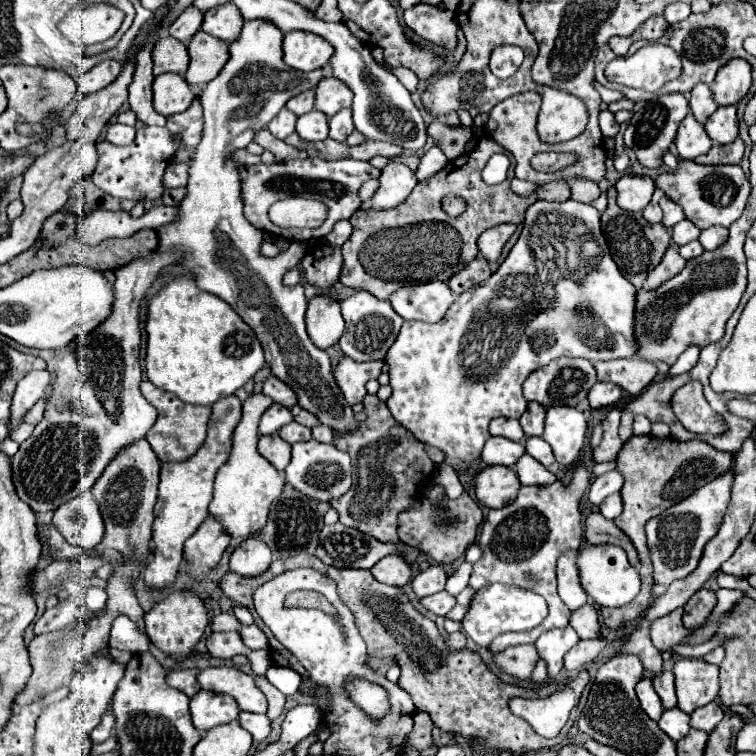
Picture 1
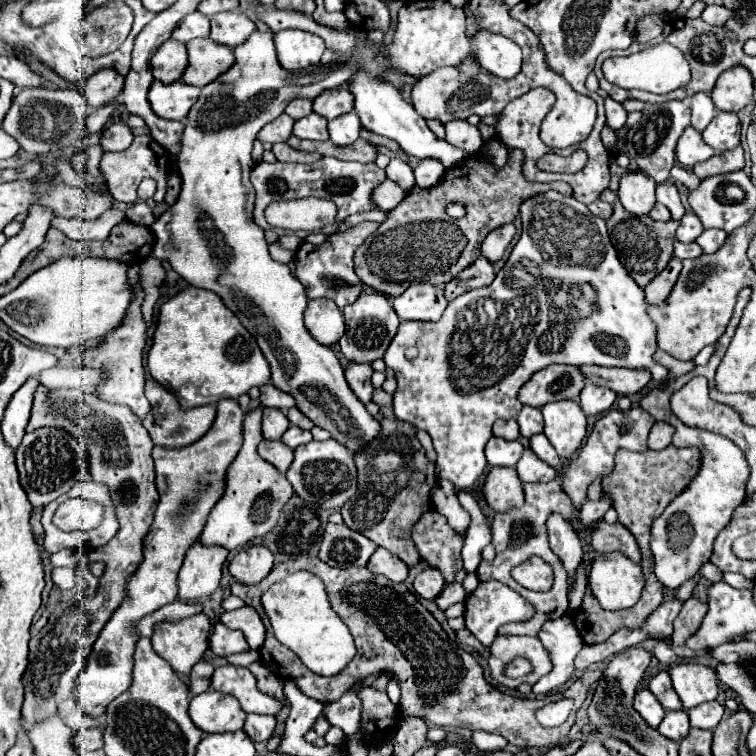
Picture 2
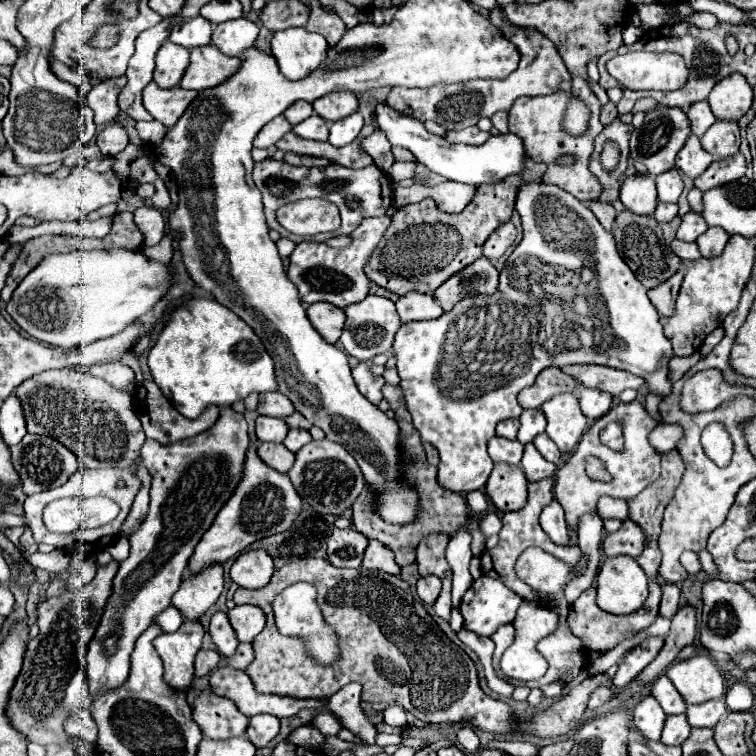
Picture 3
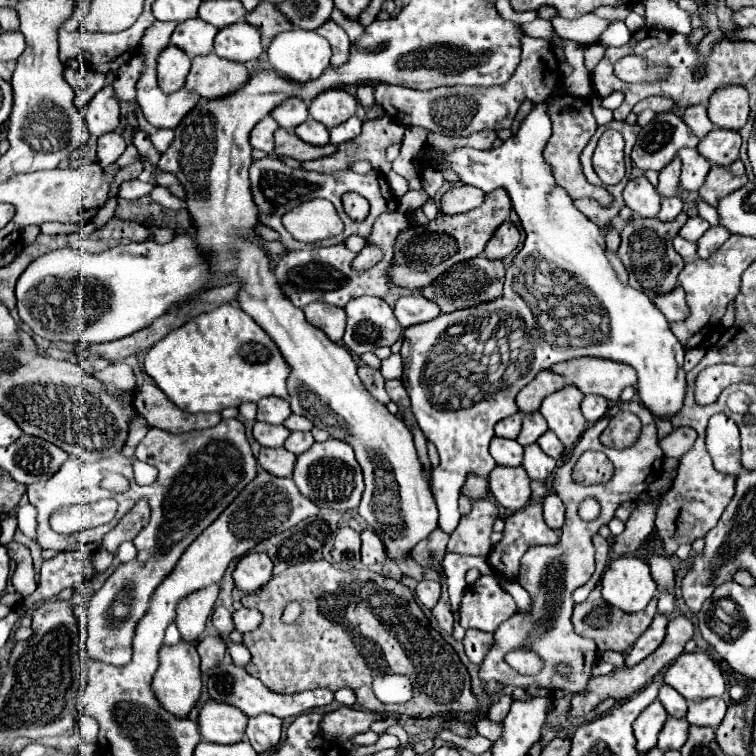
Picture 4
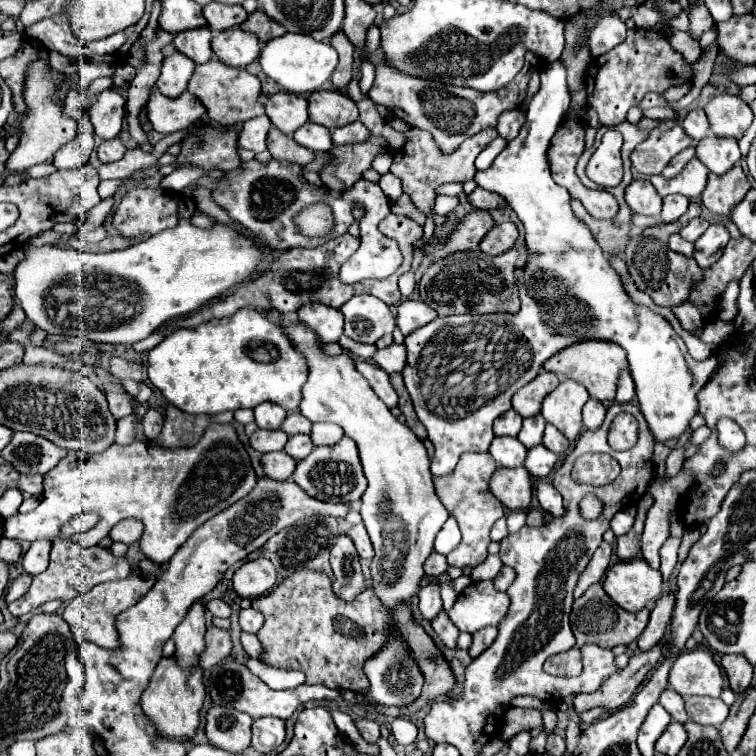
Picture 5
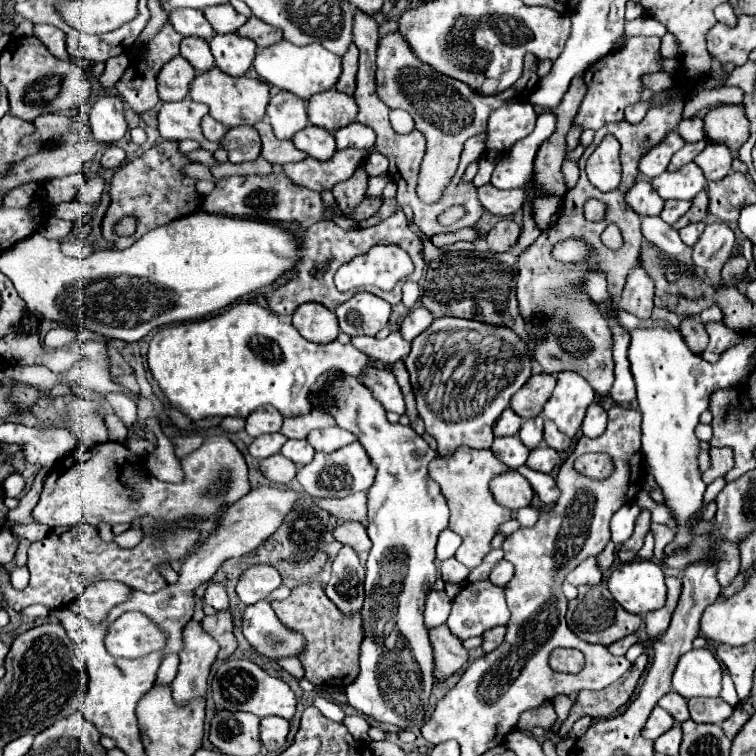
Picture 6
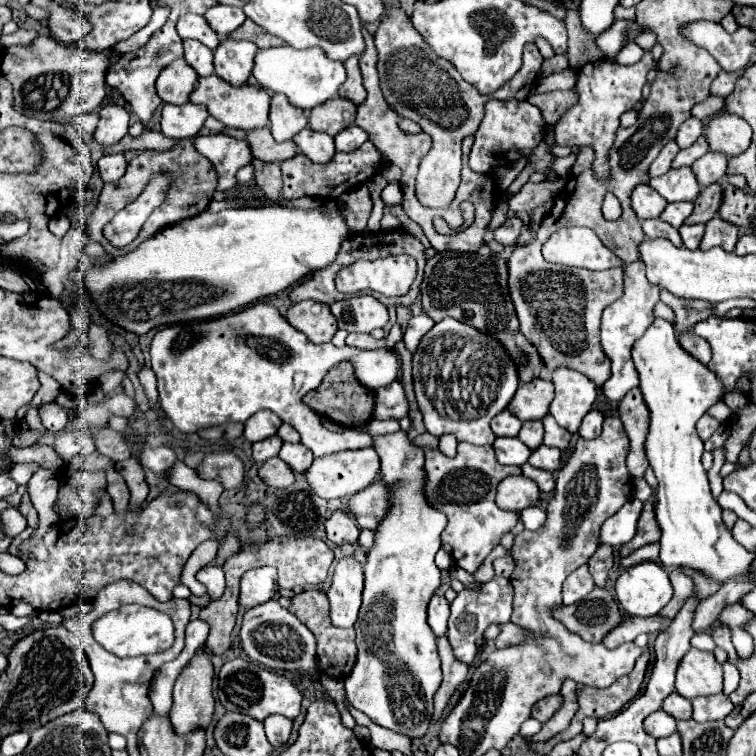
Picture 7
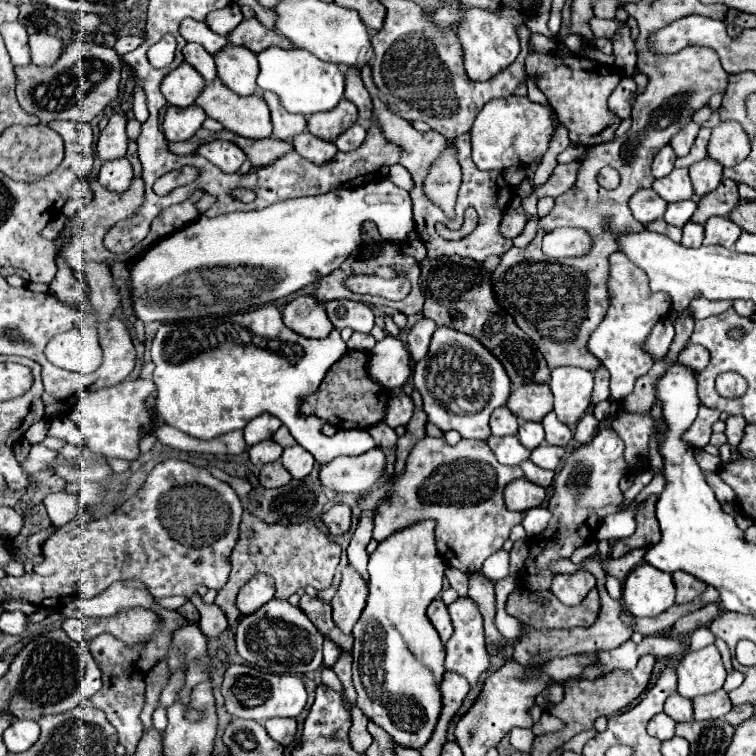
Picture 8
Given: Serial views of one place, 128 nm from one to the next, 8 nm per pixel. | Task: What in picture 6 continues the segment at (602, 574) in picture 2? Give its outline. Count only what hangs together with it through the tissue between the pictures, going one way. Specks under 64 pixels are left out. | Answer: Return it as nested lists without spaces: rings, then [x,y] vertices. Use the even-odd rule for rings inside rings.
[[[636,560],[618,566],[610,572],[606,584],[614,600],[632,614],[662,608],[666,600],[664,572],[652,560]]]

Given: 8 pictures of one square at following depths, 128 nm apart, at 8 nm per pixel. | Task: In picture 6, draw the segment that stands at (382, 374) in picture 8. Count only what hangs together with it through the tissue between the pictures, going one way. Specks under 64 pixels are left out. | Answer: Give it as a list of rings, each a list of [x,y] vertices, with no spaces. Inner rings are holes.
[[[238,302],[214,316],[192,322],[176,322],[162,328],[154,334],[146,358],[150,374],[162,388],[162,394],[190,420],[202,420],[210,416],[248,416],[264,404],[272,404],[282,412],[282,416],[306,414],[310,412],[310,386],[324,372],[334,368],[362,380],[362,368],[370,364],[368,356],[356,350],[352,344],[344,346],[338,340],[328,344],[308,342],[292,324],[282,322],[276,314],[256,302]],[[332,426],[328,430],[314,430],[312,434],[308,434],[308,442],[314,446],[314,450],[320,450],[320,452],[338,450],[354,440],[356,436],[352,436],[352,432],[342,430],[340,426]]]

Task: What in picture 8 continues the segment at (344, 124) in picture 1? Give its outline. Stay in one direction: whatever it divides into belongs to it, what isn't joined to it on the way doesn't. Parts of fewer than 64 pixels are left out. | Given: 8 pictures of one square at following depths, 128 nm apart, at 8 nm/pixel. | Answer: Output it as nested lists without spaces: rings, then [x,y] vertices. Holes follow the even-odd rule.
[[[354,124],[352,128],[348,128],[346,132],[342,132],[338,138],[336,138],[336,146],[340,152],[352,152],[356,150],[366,138],[366,128],[360,126],[360,124]]]

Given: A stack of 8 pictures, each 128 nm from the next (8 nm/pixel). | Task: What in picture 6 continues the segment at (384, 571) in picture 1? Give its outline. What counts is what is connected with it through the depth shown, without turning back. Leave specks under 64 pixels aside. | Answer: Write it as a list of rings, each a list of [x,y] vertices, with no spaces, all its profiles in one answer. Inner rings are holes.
[[[344,522],[342,526],[338,526],[334,530],[334,538],[342,544],[352,546],[358,554],[360,552],[368,552],[370,548],[370,540],[366,534],[366,528],[360,522]]]

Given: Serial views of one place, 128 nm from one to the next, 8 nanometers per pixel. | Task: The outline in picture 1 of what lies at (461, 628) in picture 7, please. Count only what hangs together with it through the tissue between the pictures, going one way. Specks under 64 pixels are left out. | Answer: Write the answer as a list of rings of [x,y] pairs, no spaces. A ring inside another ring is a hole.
[[[490,584],[488,588],[480,588],[480,592],[474,594],[470,610],[462,620],[462,628],[478,646],[488,648],[490,640],[494,640],[498,634],[524,632],[536,628],[546,618],[546,614],[548,604],[540,594],[508,584]]]

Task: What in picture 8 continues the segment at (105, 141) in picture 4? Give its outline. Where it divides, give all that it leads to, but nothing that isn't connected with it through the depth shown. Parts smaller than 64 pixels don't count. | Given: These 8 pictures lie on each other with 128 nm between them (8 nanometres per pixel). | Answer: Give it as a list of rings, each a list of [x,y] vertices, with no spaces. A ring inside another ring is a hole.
[[[126,158],[104,162],[98,174],[98,182],[112,192],[128,190],[130,180],[132,180],[132,166]]]

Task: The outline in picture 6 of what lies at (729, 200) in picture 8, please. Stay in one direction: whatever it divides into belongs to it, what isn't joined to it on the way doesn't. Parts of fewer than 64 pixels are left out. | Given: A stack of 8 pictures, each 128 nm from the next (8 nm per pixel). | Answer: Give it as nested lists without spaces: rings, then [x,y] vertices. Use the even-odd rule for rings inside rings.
[[[700,192],[700,194],[692,200],[692,208],[690,208],[676,224],[672,224],[672,226],[678,230],[678,228],[684,228],[686,224],[702,222],[702,220],[706,220],[706,216],[708,216],[708,196],[706,196],[706,192]]]

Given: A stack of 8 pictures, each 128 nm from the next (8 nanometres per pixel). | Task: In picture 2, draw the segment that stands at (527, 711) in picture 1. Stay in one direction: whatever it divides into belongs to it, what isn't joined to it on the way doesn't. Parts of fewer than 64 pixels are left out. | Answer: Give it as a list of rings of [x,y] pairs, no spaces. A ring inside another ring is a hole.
[[[561,699],[557,702],[551,702],[536,712],[536,720],[544,726],[544,728],[552,728],[552,726],[560,726],[566,722],[568,714],[572,712],[574,702],[572,699]]]

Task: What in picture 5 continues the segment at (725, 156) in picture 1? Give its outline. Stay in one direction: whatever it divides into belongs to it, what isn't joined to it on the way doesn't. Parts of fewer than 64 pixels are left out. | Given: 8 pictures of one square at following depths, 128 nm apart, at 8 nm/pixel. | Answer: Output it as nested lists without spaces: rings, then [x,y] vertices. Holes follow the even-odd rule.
[[[736,164],[722,176],[710,174],[700,200],[716,216],[728,216],[732,204],[738,204],[744,198],[744,192],[748,188],[750,188],[750,182],[742,166]]]

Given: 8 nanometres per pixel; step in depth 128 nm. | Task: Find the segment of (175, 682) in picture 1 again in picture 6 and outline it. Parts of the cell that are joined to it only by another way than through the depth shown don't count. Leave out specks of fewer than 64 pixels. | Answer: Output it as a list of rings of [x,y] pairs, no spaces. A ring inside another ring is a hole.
[[[218,612],[216,616],[204,616],[202,626],[220,644],[218,660],[228,658],[236,650],[236,638],[232,634],[232,616],[230,616],[230,612]]]

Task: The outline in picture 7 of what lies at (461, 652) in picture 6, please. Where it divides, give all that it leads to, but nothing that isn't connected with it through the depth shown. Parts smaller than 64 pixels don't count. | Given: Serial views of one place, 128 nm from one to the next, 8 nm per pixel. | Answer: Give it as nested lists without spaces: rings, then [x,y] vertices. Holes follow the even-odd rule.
[[[438,636],[436,638],[438,644],[438,652],[440,652],[440,660],[442,660],[442,684],[438,688],[438,692],[434,694],[434,722],[440,718],[442,710],[446,708],[452,692],[468,678],[468,670],[470,666],[464,664],[462,660],[458,660],[452,652],[452,646],[448,642],[448,636]]]

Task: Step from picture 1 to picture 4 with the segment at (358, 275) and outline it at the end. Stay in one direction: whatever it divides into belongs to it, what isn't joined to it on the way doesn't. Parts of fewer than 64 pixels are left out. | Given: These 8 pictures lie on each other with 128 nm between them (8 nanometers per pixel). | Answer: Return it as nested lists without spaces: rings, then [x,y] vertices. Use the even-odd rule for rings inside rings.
[[[498,188],[498,190],[488,192],[484,196],[484,202],[480,204],[480,208],[474,208],[474,210],[464,212],[460,216],[438,214],[428,224],[410,224],[410,228],[402,230],[396,238],[394,264],[388,268],[386,278],[394,286],[400,286],[400,288],[422,290],[428,284],[432,284],[438,276],[448,272],[448,268],[452,268],[454,264],[464,262],[468,258],[486,254],[490,260],[502,260],[518,246],[518,240],[520,240],[518,228],[508,220],[510,208],[512,206],[510,206],[508,192],[504,188]],[[484,246],[486,246],[486,250],[484,250]]]

